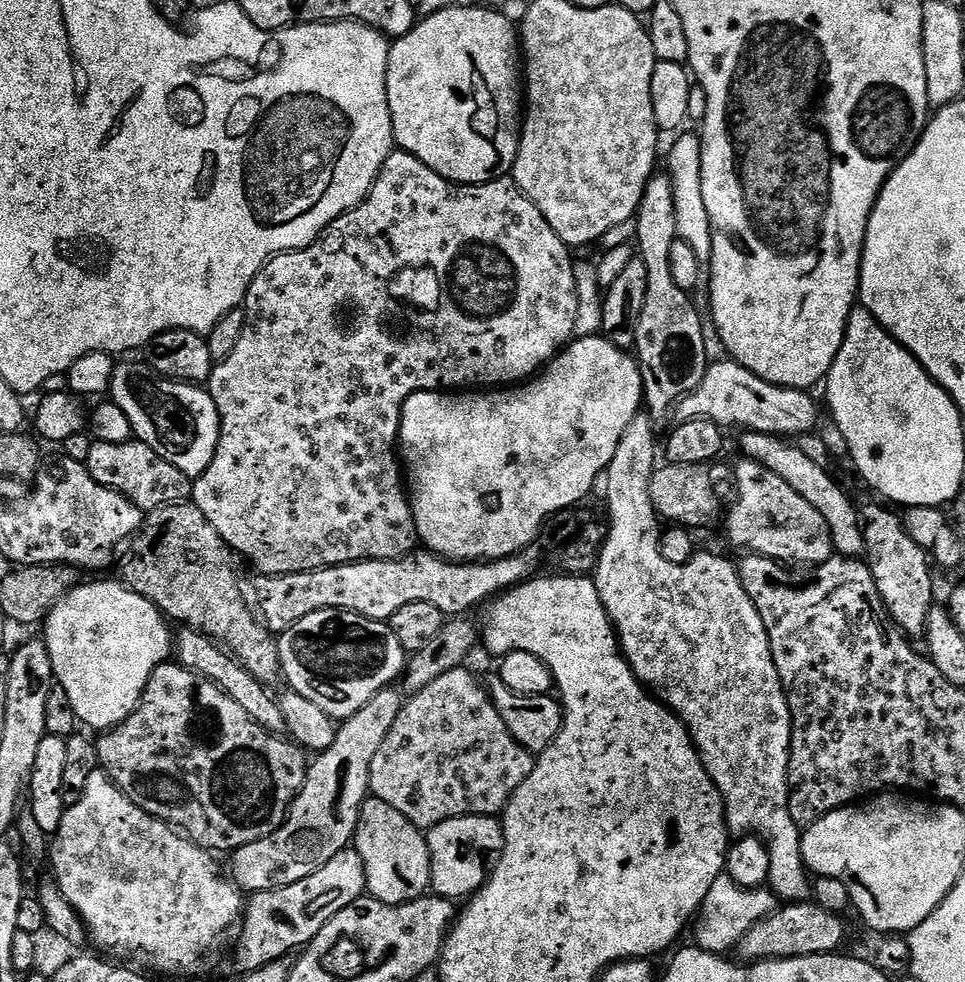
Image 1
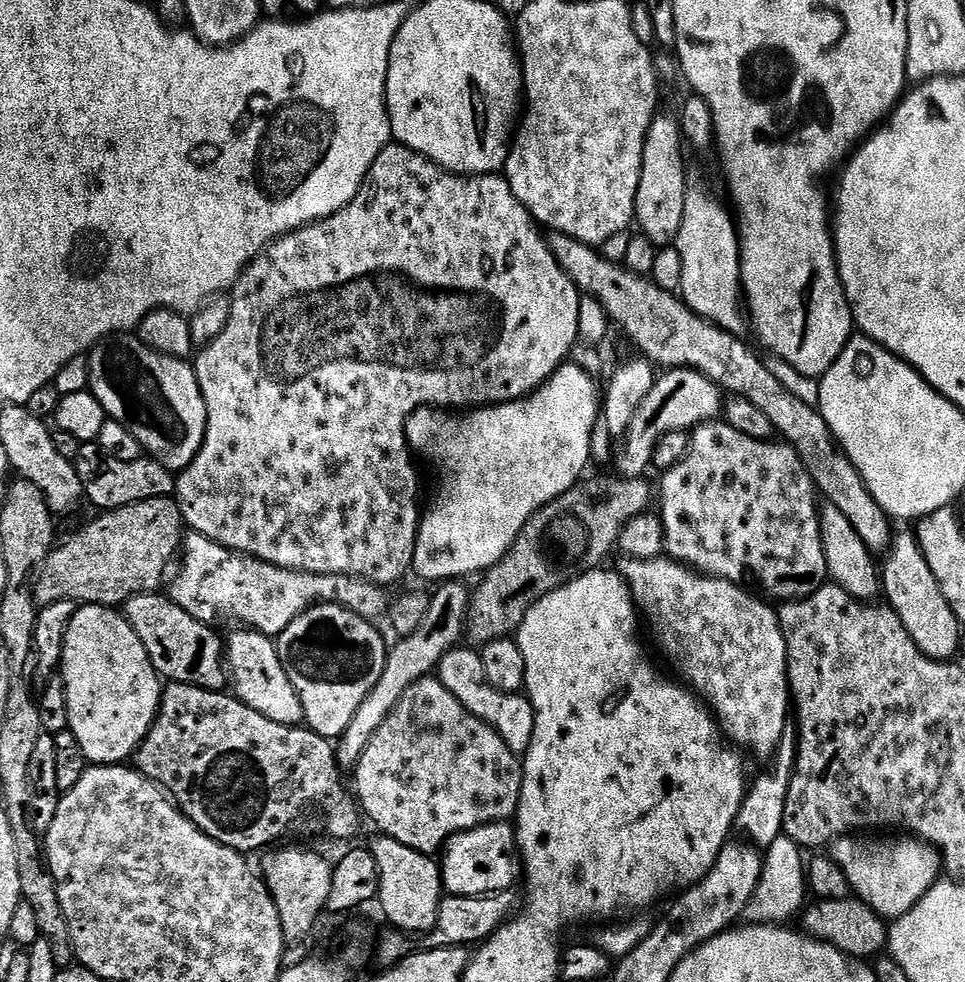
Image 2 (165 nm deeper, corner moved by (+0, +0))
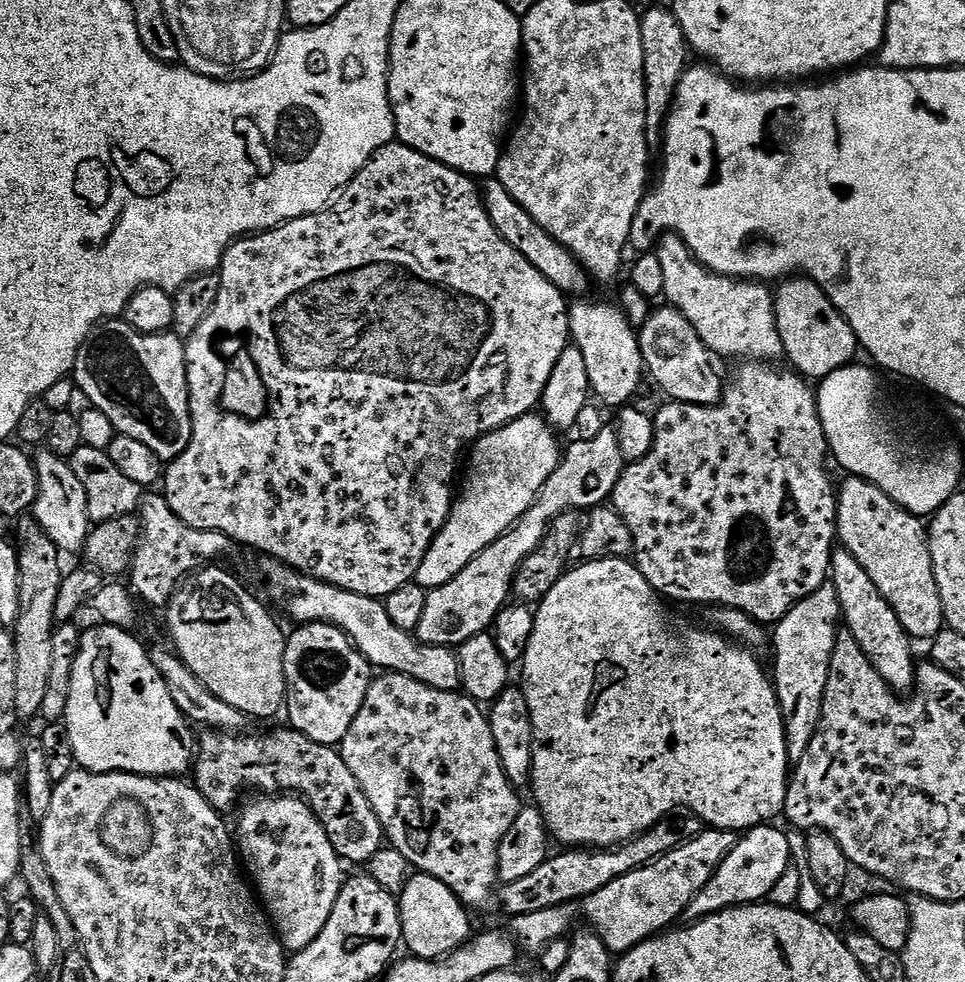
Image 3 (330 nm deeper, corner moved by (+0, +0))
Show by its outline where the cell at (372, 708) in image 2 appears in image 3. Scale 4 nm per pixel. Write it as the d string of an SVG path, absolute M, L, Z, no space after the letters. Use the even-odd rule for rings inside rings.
M611 427L604 428L585 440L574 441L569 448L567 445L554 474L546 478L546 486L542 486L530 510L526 510L526 514L518 518L514 527L490 542L490 546L486 546L486 550L473 558L457 576L450 578L450 582L428 592L426 611L414 633L416 639L424 644L437 644L446 648L459 646L474 638L474 634L489 631L496 623L496 616L509 603L508 595L513 595L520 564L530 558L530 554L538 551L552 520L563 512L579 513L580 508L591 510L601 507L618 486L618 478L622 478L625 467L620 440Z

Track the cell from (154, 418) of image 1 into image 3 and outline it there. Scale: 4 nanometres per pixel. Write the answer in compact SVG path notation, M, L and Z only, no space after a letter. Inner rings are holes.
M117 318L96 325L76 352L74 379L87 403L102 410L119 435L138 438L165 462L179 458L192 441L184 345L171 330L142 334Z

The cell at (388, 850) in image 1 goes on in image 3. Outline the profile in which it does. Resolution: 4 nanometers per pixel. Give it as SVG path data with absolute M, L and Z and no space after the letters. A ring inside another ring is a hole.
M412 874L401 890L398 903L400 921L402 922L402 944L409 948L417 960L443 960L451 952L456 952L463 944L468 943L474 929L468 921L469 909L438 878L423 874Z

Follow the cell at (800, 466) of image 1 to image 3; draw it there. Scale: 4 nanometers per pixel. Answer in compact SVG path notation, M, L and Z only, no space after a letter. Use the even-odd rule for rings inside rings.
M843 546L837 547L832 553L830 587L838 594L843 623L847 632L858 642L858 646L862 646L862 654L870 658L878 674L882 674L882 678L896 693L911 693L916 683L918 667L918 660L912 657L914 641L902 622L898 622L898 614L894 614L890 602L886 602L878 586L874 586L870 574L862 570L858 558L854 558L854 554L850 554Z

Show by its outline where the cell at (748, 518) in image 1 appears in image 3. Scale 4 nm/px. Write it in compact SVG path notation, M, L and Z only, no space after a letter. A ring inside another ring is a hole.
M744 362L739 367L740 369L733 374L732 381L727 381L723 389L723 399L719 404L708 407L664 402L664 405L654 412L656 421L654 446L650 454L646 454L646 458L631 461L625 467L622 478L618 478L618 486L612 491L610 504L630 526L636 569L661 597L669 596L670 599L681 600L684 604L733 608L745 612L757 624L774 626L795 604L802 602L802 598L814 594L814 590L823 588L829 583L832 553L838 540L836 535L838 492L834 484L832 488L832 480L824 469L824 459L827 461L830 453L813 385L795 371L779 372L776 366L768 362Z

